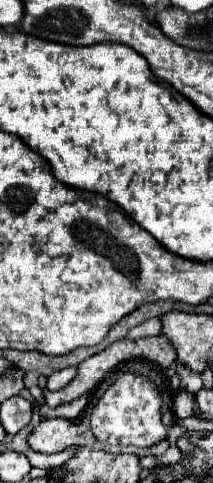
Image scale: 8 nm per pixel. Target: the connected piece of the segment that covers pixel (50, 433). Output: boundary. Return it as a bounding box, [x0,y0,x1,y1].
[27,418,61,454]

